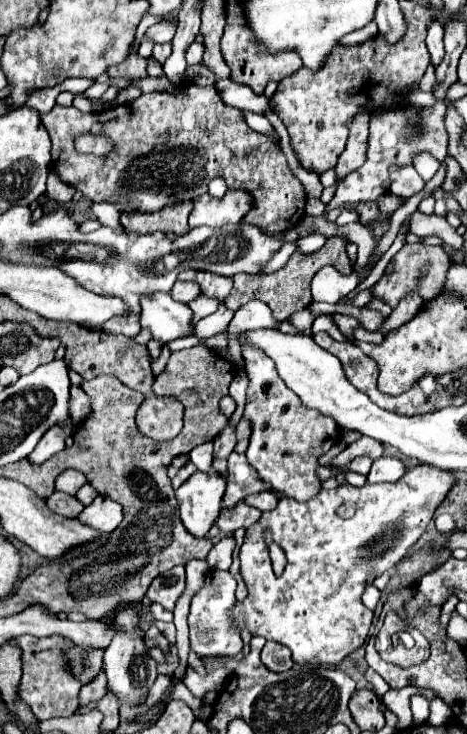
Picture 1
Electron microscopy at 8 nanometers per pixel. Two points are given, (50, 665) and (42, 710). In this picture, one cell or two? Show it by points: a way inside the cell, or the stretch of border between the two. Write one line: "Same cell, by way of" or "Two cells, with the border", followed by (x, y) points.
Same cell, by way of (47, 689)

